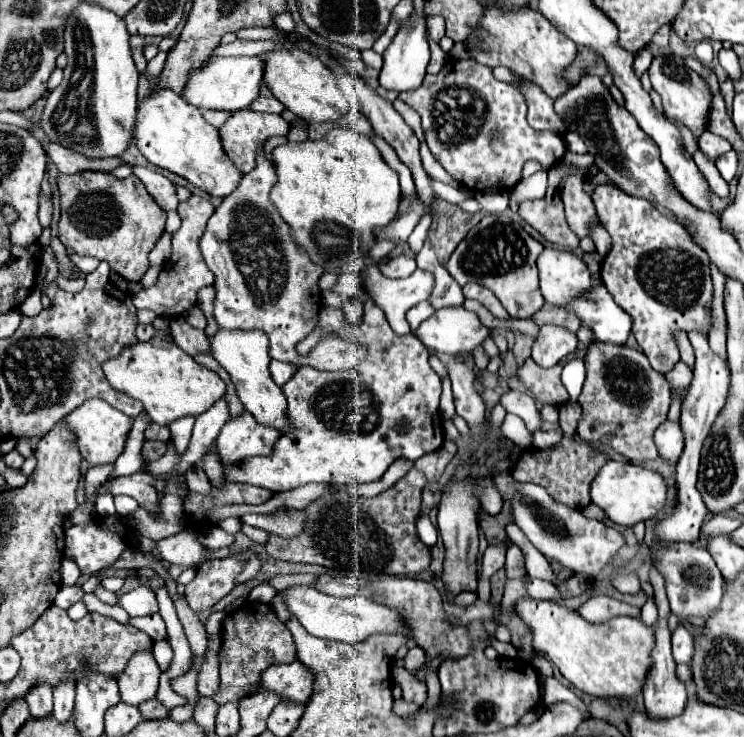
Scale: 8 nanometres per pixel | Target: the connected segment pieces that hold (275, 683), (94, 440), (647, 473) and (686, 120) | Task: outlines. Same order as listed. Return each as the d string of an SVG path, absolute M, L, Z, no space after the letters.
M302 662L276 664L260 676L260 692L274 692L282 702L304 704L312 696L312 674Z
M94 398L94 400L84 402L84 406L74 410L72 414L68 414L66 422L76 432L80 454L88 462L88 466L102 466L102 464L114 464L116 458L124 452L134 420L126 414L120 414L120 410L116 410L114 406L108 406L108 402Z
M610 460L600 470L600 474L594 478L592 490L590 490L592 502L596 506L600 506L612 522L622 524L626 528L632 528L638 522L654 520L666 504L666 492L668 492L668 488L666 488L666 480L662 474L658 474L654 470L646 470L642 466L614 462L614 460Z
M658 54L652 60L648 74L652 80L652 88L662 96L662 108L666 118L684 124L694 134L694 138L700 138L700 134L708 128L708 114L712 104L712 92L706 80L692 68L688 68L680 56L674 54Z

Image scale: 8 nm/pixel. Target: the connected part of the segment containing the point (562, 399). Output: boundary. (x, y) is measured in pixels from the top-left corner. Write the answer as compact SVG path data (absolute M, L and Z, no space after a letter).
M588 340L586 344L578 344L578 350L564 356L564 360L560 360L556 366L552 368L542 368L538 366L532 358L528 358L524 362L524 366L520 366L518 370L518 378L522 380L522 384L536 396L536 400L540 404L554 404L554 406L562 406L570 400L564 384L560 382L560 372L564 368L566 362L570 360L584 360L586 356L586 350L588 346L592 344L594 340Z

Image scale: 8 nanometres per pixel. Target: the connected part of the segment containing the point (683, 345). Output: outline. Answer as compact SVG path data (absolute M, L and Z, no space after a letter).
M676 331L674 338L678 340L680 354L682 354L682 362L686 362L688 366L692 366L694 364L694 350L692 350L692 344L690 344L687 334L684 334L682 331Z

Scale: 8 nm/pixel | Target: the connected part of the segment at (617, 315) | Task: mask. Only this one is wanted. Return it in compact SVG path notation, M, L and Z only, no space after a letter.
M600 284L598 288L592 288L580 302L574 302L572 306L566 306L570 312L580 316L582 324L590 326L598 342L608 342L608 344L626 344L632 318L612 302L612 296L604 286Z

